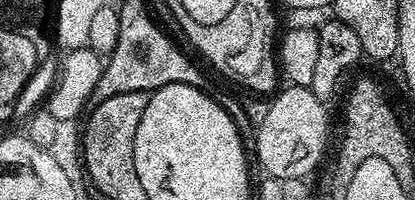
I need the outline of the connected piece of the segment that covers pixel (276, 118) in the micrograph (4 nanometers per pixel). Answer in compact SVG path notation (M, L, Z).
M285 86L285 91L271 100L269 113L263 119L262 125L256 128L257 149L255 158L265 167L271 178L281 181L286 179L304 179L320 163L324 150L328 147L328 111L325 100L320 99L307 87Z

